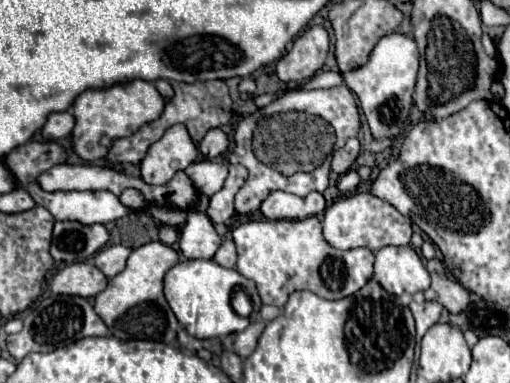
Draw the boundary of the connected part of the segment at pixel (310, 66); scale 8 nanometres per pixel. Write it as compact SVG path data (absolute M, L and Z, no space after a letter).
M320 25L306 29L292 45L290 53L280 59L280 81L302 81L310 79L322 69L330 49L328 31Z

